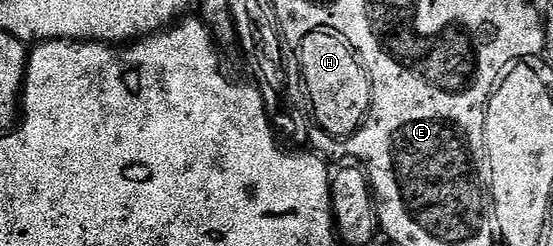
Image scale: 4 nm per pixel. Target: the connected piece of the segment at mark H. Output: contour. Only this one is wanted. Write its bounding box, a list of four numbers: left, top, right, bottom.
[296,29,372,141]

